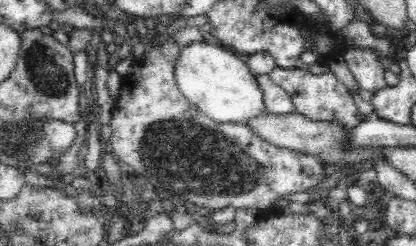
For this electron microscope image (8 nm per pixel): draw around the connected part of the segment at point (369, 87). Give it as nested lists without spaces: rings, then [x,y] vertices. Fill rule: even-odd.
[[[346,47],[342,52],[344,54],[342,57],[354,79],[359,83],[362,93],[366,96],[374,95],[387,86],[384,81],[385,69],[368,48]]]

